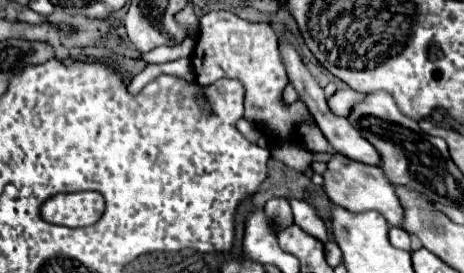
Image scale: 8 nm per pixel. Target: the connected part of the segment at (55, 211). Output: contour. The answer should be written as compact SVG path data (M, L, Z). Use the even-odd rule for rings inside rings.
M96 191L58 193L42 203L42 219L64 227L88 227L104 213L104 197Z

